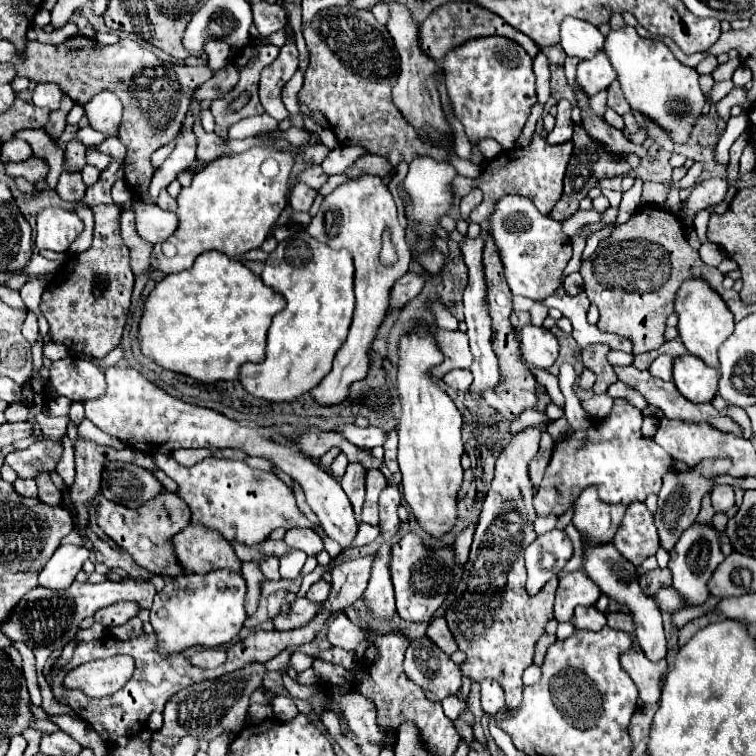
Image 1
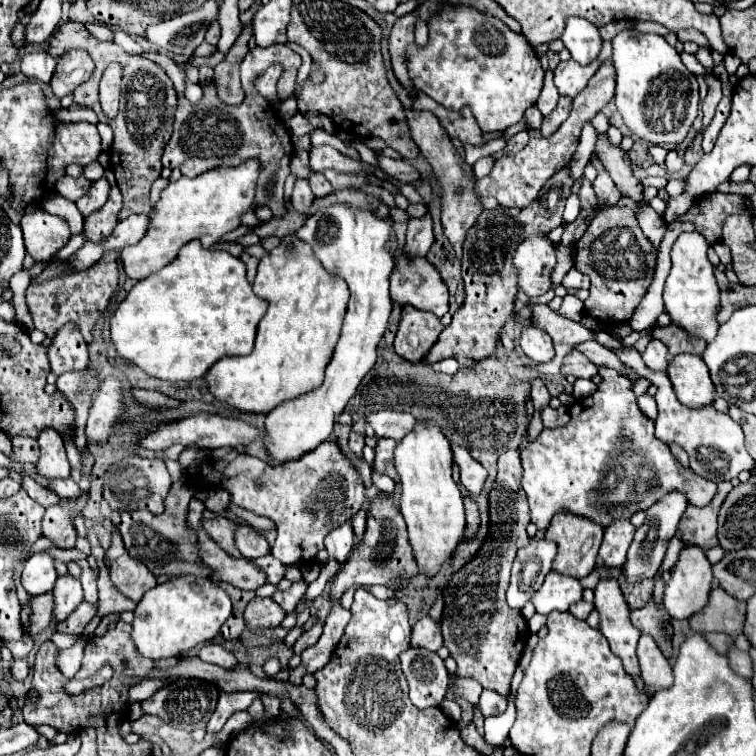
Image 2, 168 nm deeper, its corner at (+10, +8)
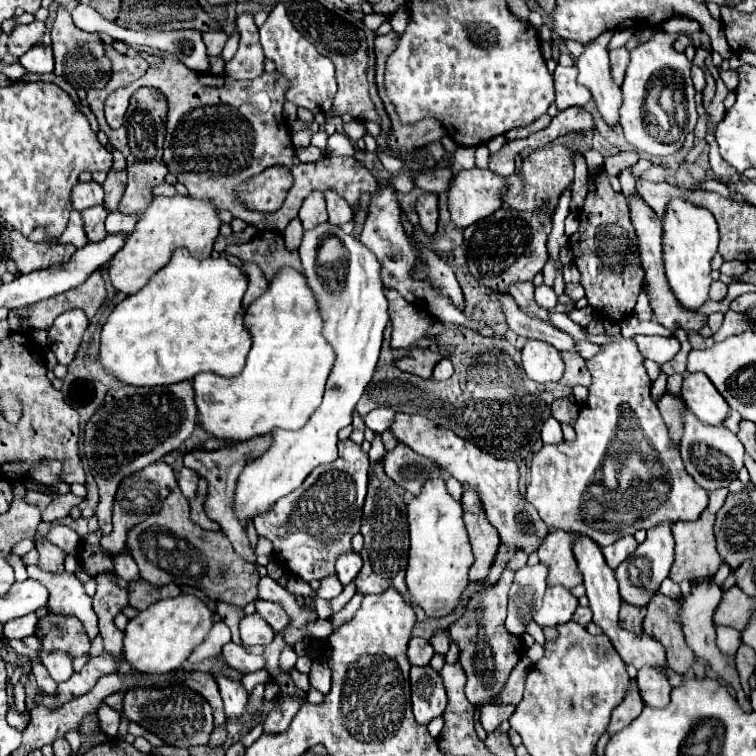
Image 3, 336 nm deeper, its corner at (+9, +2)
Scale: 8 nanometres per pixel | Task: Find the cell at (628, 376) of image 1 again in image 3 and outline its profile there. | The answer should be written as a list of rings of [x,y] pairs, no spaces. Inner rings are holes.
[[[489,291],[491,295],[497,297],[497,301],[501,303],[503,307],[503,313],[505,313],[505,321],[507,325],[521,337],[527,337],[527,339],[537,339],[537,341],[545,341],[553,347],[557,347],[559,351],[575,351],[575,345],[573,345],[573,339],[555,329],[551,323],[547,321],[541,321],[537,319],[535,315],[527,315],[523,313],[523,309],[515,303],[515,299],[509,295],[509,293],[499,293],[499,291]]]

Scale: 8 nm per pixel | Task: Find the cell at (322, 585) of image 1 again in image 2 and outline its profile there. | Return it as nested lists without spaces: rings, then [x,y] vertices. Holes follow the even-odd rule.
[[[300,579],[296,583],[292,583],[292,587],[288,591],[276,591],[272,597],[276,597],[276,601],[280,601],[280,607],[284,607],[286,613],[292,613],[292,609],[296,609],[298,601],[304,597],[308,589],[308,581]]]

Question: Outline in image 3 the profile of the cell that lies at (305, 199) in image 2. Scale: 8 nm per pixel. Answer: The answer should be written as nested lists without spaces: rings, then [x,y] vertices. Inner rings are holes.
[[[315,191],[305,199],[305,203],[301,205],[301,211],[299,211],[299,219],[307,231],[317,227],[319,223],[327,221],[327,207],[325,207],[323,193]]]

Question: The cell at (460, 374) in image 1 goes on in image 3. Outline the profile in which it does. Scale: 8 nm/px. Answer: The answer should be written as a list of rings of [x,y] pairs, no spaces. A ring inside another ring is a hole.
[[[441,359],[433,369],[433,379],[441,381],[441,379],[449,379],[449,375],[453,375],[453,365],[449,359]]]

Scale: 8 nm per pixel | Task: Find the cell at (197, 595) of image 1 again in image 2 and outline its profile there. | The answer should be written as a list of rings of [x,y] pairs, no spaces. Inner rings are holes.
[[[178,575],[166,583],[148,589],[134,611],[132,641],[138,651],[148,659],[164,659],[184,655],[188,649],[214,639],[220,627],[232,613],[230,597],[210,577]]]

